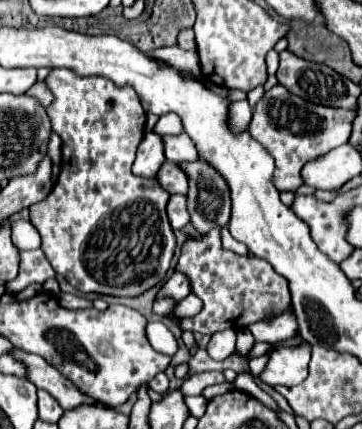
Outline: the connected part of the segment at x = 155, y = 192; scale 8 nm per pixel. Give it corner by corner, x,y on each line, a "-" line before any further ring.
65,68
51,70
43,82
47,84
47,88
53,94
53,102
47,106
47,116
51,120
51,128
63,138
63,144
61,144
61,172
57,176
53,190
47,194
45,200
29,206
29,220
41,234
41,250
43,250
45,258
49,260
49,264
53,266
53,270
57,274
63,274
67,278
67,282
73,288
77,288
79,292
137,296
137,294
149,290
151,286
155,286
163,278
163,274
169,270
169,262
171,262
171,256
175,250
175,234
173,234
173,228
171,228
169,218
167,218
167,202
169,202
171,194
159,184
157,178
143,178
143,176
135,176
131,172
131,164
135,160
135,150
137,150
137,144
141,142
143,126
145,126
145,112
139,104
139,98
137,98
133,88
119,88
111,80
101,78
101,76
85,76
85,78
75,76
73,72
65,72

